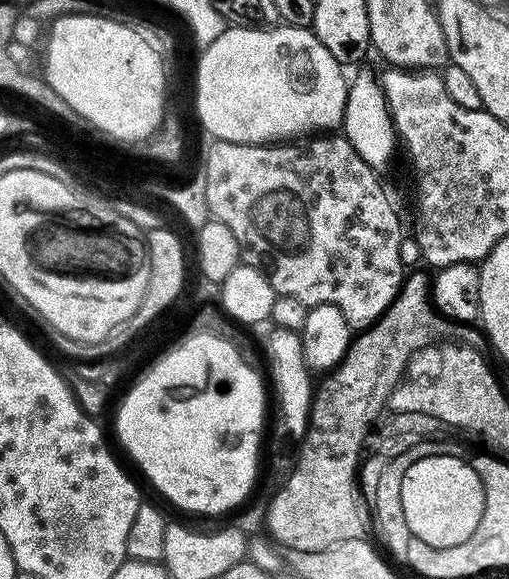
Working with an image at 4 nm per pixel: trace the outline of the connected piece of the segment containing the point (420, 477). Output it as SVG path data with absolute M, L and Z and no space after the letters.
M450 453L444 455L432 455L412 463L402 480L400 487L400 499L404 507L404 519L407 527L424 543L428 543L434 549L447 549L456 547L476 531L476 527L482 525L484 515L484 487L480 475L476 475L473 464L466 457L453 457Z

